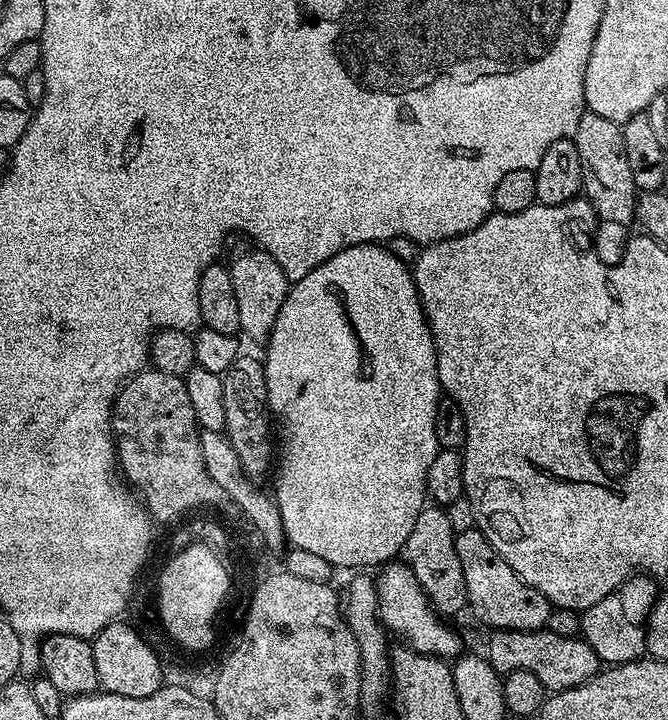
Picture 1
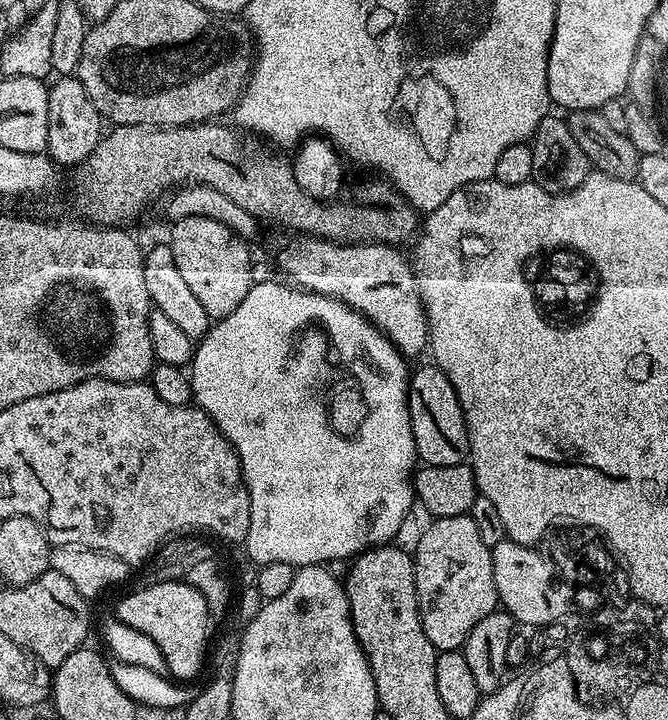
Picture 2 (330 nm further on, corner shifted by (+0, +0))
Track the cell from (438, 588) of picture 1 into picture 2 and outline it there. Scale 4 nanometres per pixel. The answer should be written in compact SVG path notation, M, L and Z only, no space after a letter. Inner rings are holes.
M471 515L441 516L420 536L414 551L416 593L422 630L437 653L463 649L466 638L486 614L497 611L492 550L478 538Z

